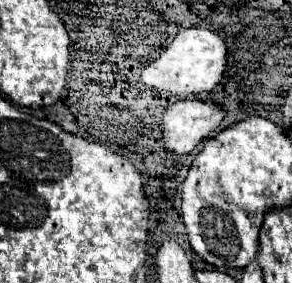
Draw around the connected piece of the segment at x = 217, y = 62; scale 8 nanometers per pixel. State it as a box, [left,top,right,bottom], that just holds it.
[141,29,227,97]

